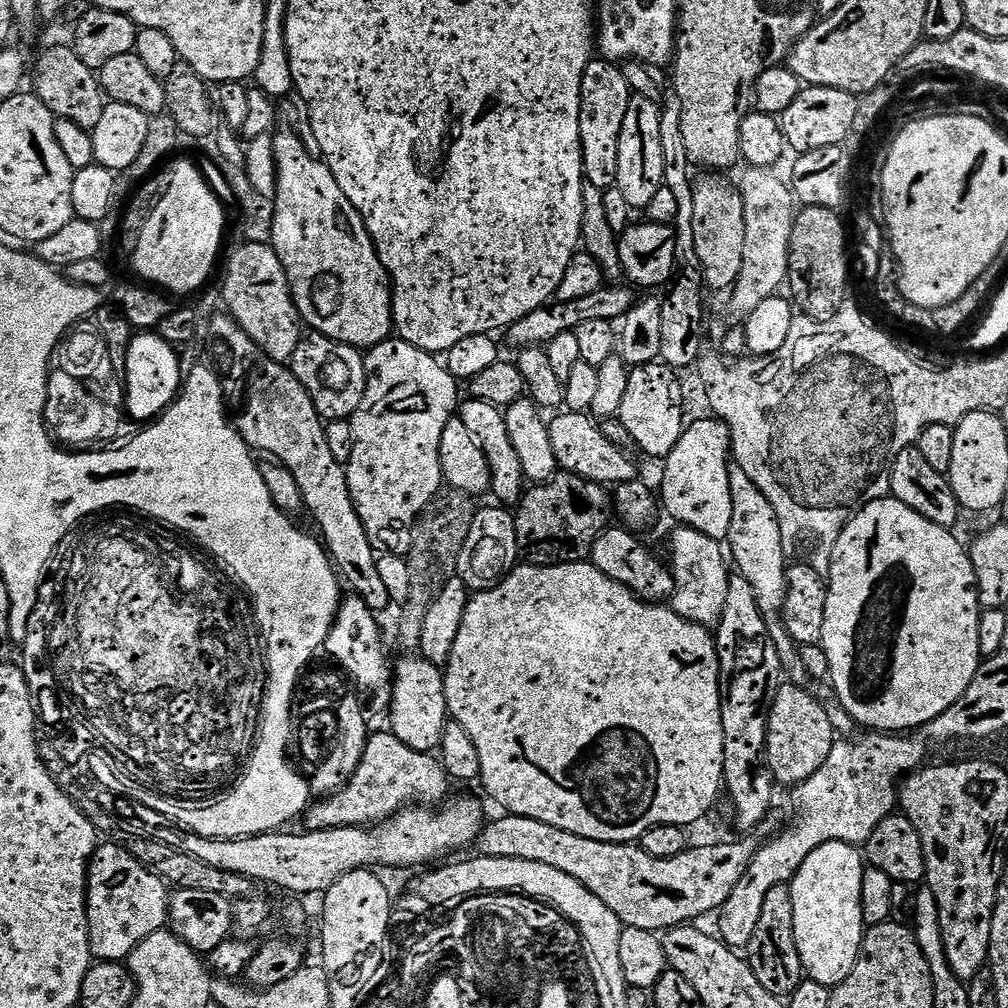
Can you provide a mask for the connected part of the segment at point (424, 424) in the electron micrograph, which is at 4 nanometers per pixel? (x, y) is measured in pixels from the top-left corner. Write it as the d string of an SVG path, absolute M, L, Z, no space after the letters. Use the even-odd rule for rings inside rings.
M389 338L382 343L367 349L364 356L364 369L368 375L368 385L364 391L362 402L358 410L350 417L352 429L354 430L354 450L350 454L346 471L348 473L348 489L350 498L358 510L358 518L362 518L362 526L366 530L366 538L370 538L370 546L377 552L385 556L407 557L410 546L412 545L412 529L416 527L416 520L424 513L427 504L436 497L436 493L441 491L442 477L440 475L440 443L442 442L442 430L446 430L446 422L454 419L454 413L458 408L458 397L456 398L456 388L458 381L451 376L447 367L440 364L435 355L431 352L418 350L418 346L410 346L410 342L399 338Z

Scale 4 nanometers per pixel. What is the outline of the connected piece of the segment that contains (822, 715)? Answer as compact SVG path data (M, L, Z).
M791 682L781 683L768 715L768 768L777 785L795 786L810 778L810 774L830 758L832 745L838 739L828 717L828 708L820 705L808 690Z

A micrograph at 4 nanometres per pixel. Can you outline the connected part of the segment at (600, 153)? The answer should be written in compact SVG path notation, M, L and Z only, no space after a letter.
M603 58L590 60L583 72L580 95L579 136L583 148L585 183L608 191L615 187L618 176L618 142L621 141L623 119L632 91L623 69Z

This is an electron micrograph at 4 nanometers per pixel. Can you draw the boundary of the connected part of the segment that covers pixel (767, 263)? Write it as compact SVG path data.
M749 167L744 181L739 181L739 189L744 193L745 202L745 256L742 258L741 273L730 289L732 295L732 312L739 318L746 318L766 298L777 295L785 287L788 279L788 247L794 219L794 197L787 179L784 180L776 173L775 167L755 168Z

